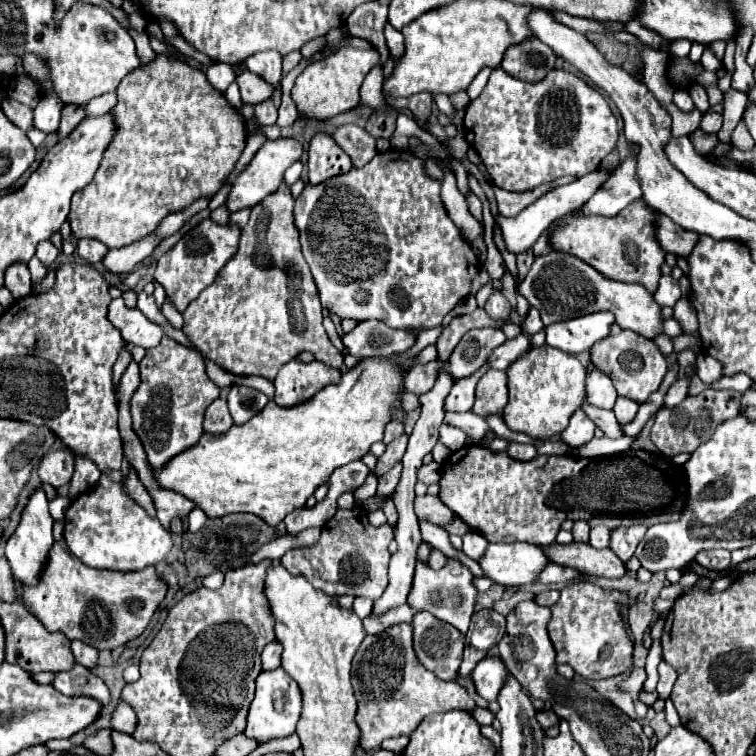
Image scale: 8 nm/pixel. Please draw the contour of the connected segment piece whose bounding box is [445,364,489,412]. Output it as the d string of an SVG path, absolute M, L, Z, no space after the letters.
M483 365L473 375L455 380L449 398L445 400L445 410L453 410L453 412L469 412L473 408L475 402L475 388L479 378L487 370L489 366Z

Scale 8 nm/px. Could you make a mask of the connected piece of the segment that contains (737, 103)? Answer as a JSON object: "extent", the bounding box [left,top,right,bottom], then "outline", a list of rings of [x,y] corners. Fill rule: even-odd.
{"extent":[717,88,747,142],"outline":[[[731,88],[724,93],[723,104],[725,104],[725,110],[723,110],[723,128],[717,132],[717,136],[719,136],[721,142],[731,142],[731,134],[733,134],[735,126],[743,118],[747,104],[747,95]]]}

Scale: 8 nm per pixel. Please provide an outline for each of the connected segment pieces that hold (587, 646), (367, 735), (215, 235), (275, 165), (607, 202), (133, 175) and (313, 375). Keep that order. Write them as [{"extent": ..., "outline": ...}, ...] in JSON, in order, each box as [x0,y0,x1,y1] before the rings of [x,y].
[{"extent":[547,582,633,680],"outline":[[[579,582],[561,590],[557,604],[553,604],[551,622],[547,626],[549,638],[555,646],[555,662],[569,664],[585,680],[613,678],[631,668],[633,642],[627,638],[617,602],[625,602],[619,592],[603,590],[591,582]]]},{"extent":[351,624,475,750],"outline":[[[411,624],[395,626],[381,636],[367,634],[353,658],[351,682],[359,702],[355,720],[361,730],[361,742],[365,750],[379,748],[387,738],[409,736],[429,714],[441,714],[449,710],[471,712],[475,708],[475,700],[459,682],[439,680],[417,660],[411,644]]]},{"extent":[155,218,241,310],"outline":[[[205,218],[199,222],[195,228],[191,228],[169,252],[165,252],[157,260],[157,270],[155,270],[155,280],[165,286],[167,296],[173,300],[173,304],[179,310],[185,310],[187,304],[199,296],[201,290],[205,290],[217,276],[217,272],[225,266],[229,258],[239,248],[239,238],[241,238],[241,228],[235,224],[217,224],[211,218]]]},{"extent":[227,138,303,212],"outline":[[[277,138],[277,140],[269,140],[265,142],[257,154],[253,156],[253,160],[249,162],[249,166],[235,178],[233,182],[233,188],[229,192],[229,198],[227,198],[227,208],[229,212],[235,212],[235,210],[241,210],[241,208],[251,208],[251,206],[257,206],[261,200],[265,200],[269,194],[277,192],[281,182],[283,182],[283,174],[285,170],[301,160],[303,156],[303,144],[297,142],[295,138]]]},{"extent":[573,158,641,216],"outline":[[[627,158],[617,166],[617,170],[613,170],[607,182],[603,182],[595,190],[595,194],[573,214],[615,216],[639,198],[641,198],[641,186],[635,176],[635,158]]]},{"extent":[69,54,247,248],"outline":[[[157,54],[155,60],[125,76],[117,86],[117,104],[111,112],[115,134],[93,180],[73,194],[69,212],[69,224],[77,238],[95,238],[107,248],[123,248],[143,240],[165,216],[189,208],[199,198],[213,198],[231,174],[247,140],[245,118],[209,84],[205,72],[167,54]]]},{"extent":[275,362,341,406],"outline":[[[287,362],[275,376],[275,404],[279,406],[297,406],[313,398],[327,384],[341,382],[341,370],[325,366],[323,362]]]}]

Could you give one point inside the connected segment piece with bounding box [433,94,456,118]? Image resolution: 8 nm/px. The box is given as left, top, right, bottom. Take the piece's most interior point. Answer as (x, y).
(442, 101)

